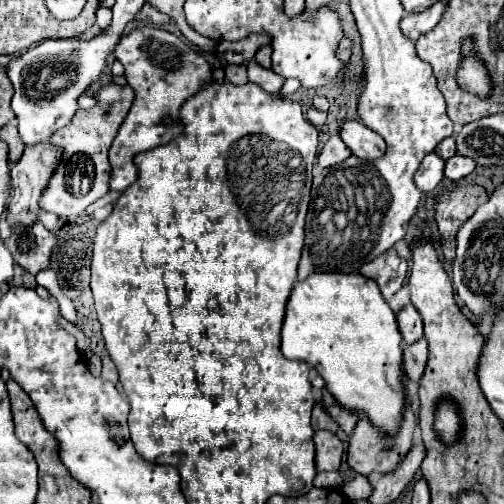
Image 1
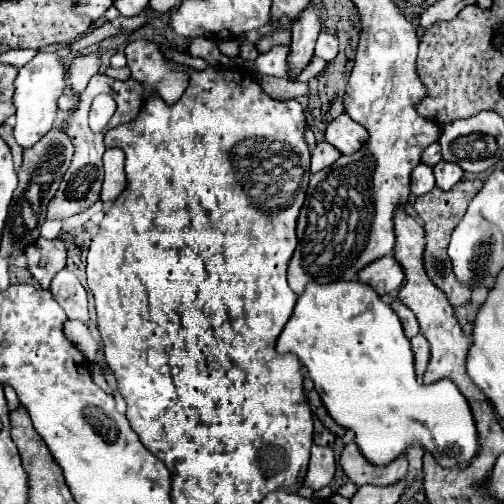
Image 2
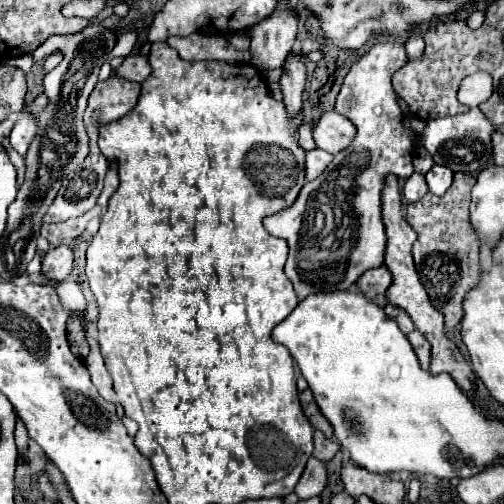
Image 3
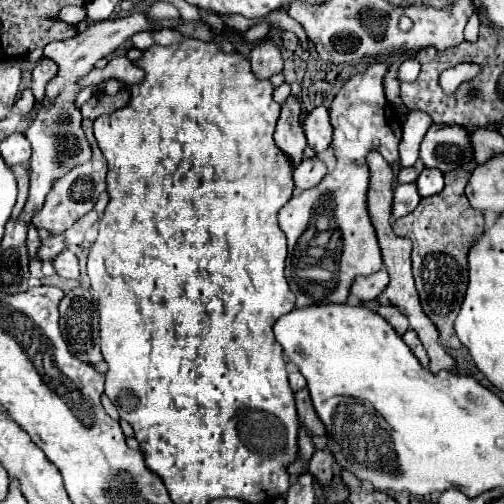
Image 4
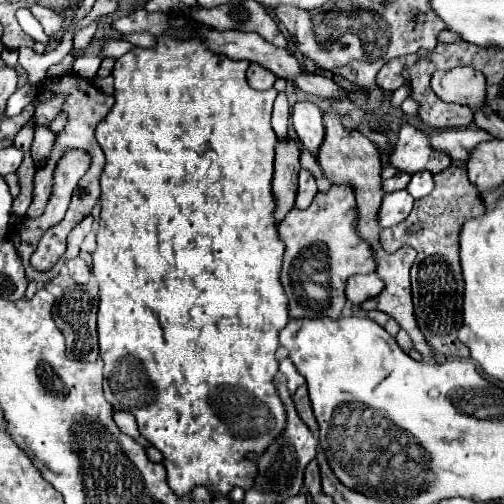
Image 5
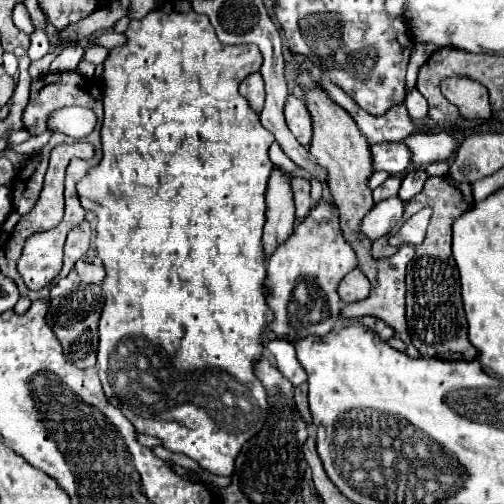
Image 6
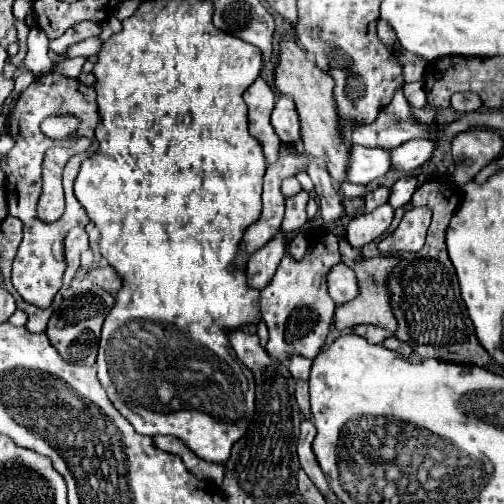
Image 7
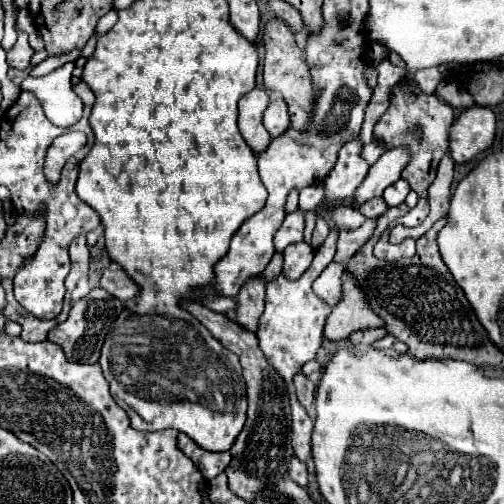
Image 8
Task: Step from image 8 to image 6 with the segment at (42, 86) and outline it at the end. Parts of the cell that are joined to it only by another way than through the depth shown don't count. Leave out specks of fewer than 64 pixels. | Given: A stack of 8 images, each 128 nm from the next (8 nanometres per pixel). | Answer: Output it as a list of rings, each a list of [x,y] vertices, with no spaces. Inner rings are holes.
[[[88,46],[84,56],[82,56],[82,60],[92,62],[92,64],[100,64],[100,60],[106,60],[106,56],[108,56],[106,48],[102,48],[102,46]]]

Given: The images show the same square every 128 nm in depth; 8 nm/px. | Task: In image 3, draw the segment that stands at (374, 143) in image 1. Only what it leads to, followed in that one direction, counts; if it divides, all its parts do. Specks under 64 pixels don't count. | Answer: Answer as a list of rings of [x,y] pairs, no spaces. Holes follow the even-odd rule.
[[[334,110],[324,112],[312,128],[316,146],[330,154],[338,154],[340,150],[344,150],[352,142],[354,134],[356,134],[356,128],[350,124],[350,120],[340,116]]]

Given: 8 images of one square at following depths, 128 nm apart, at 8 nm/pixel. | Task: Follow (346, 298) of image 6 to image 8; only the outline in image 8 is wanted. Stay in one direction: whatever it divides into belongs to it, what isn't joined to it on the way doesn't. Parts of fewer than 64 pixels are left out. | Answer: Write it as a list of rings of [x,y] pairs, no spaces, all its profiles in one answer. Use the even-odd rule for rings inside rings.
[[[328,264],[324,268],[324,272],[316,278],[312,290],[316,292],[316,296],[320,296],[328,306],[336,306],[338,300],[342,298],[342,276],[344,266],[342,264]]]

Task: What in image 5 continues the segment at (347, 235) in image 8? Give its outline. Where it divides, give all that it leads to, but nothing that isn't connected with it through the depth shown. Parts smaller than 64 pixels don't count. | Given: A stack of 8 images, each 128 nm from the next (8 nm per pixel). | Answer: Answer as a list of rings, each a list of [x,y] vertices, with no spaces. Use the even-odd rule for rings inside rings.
[[[406,190],[386,194],[382,200],[382,206],[380,206],[380,216],[378,216],[380,228],[390,228],[390,226],[396,226],[402,220],[406,220],[412,210],[412,202],[414,202],[414,198]]]

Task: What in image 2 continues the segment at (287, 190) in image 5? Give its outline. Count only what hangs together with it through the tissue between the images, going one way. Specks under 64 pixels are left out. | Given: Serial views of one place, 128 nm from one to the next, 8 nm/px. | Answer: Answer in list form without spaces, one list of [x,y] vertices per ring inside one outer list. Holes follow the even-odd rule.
[[[310,4],[292,26],[292,44],[288,54],[290,80],[294,80],[302,70],[308,68],[318,34],[320,34],[320,12],[314,4]]]

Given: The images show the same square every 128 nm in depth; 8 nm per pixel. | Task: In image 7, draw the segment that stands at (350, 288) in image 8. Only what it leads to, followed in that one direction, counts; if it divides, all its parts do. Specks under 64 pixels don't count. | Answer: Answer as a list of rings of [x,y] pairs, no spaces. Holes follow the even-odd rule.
[[[340,240],[340,254],[342,254],[342,262],[352,268],[356,272],[356,278],[358,278],[358,296],[342,306],[336,308],[334,312],[334,328],[336,330],[350,330],[358,324],[372,324],[372,326],[380,326],[380,328],[386,328],[390,332],[396,330],[396,320],[392,316],[392,310],[388,306],[388,292],[386,292],[386,276],[390,272],[390,268],[398,262],[396,258],[390,258],[390,256],[382,256],[382,258],[362,258],[360,250],[354,250],[346,240]]]

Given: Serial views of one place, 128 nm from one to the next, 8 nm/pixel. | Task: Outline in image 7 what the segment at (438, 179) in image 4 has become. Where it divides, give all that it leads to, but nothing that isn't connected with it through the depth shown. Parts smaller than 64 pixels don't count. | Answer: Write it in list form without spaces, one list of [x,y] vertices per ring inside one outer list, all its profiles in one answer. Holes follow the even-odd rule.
[[[402,176],[402,178],[390,188],[390,200],[388,200],[388,204],[392,204],[392,208],[404,206],[406,202],[410,202],[416,186],[418,186],[416,176]]]

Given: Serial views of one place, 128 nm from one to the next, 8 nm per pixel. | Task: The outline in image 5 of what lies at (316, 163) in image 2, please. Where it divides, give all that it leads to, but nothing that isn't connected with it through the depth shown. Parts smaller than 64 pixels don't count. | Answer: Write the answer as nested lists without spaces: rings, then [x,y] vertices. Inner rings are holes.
[[[300,170],[300,178],[298,178],[298,194],[296,194],[296,208],[308,208],[308,204],[312,202],[316,194],[316,182],[310,176],[310,172]]]

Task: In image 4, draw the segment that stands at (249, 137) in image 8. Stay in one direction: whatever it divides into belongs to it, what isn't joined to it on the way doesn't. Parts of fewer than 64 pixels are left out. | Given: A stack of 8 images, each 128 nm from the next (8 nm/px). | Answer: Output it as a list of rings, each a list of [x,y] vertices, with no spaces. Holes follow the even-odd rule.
[[[268,38],[256,44],[256,48],[250,54],[250,62],[252,62],[252,72],[258,80],[266,80],[280,74],[284,66],[278,46],[272,44]]]

